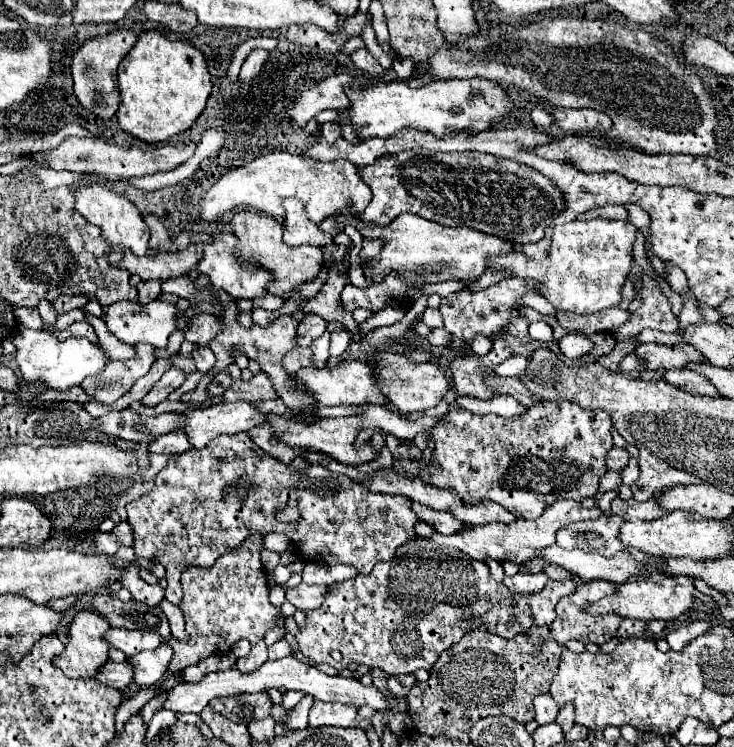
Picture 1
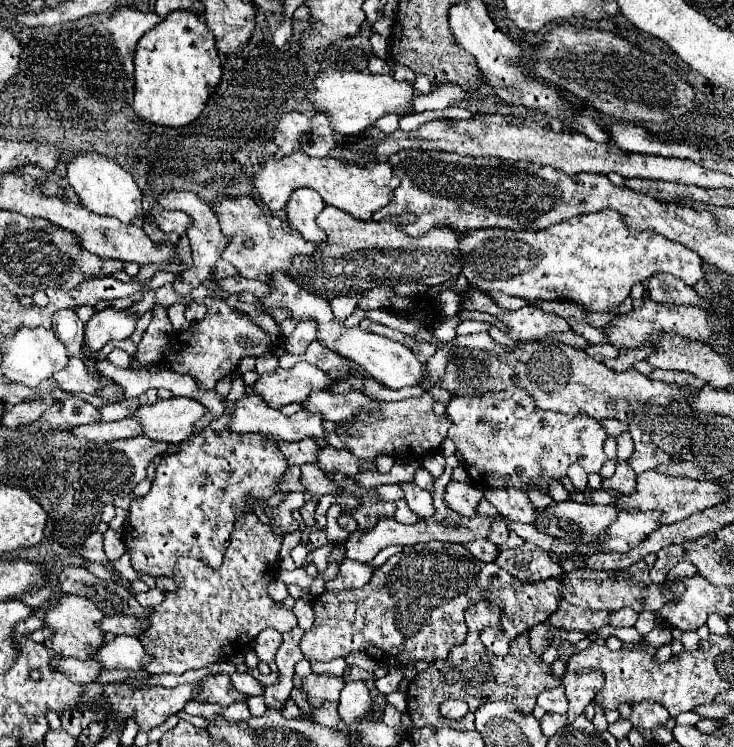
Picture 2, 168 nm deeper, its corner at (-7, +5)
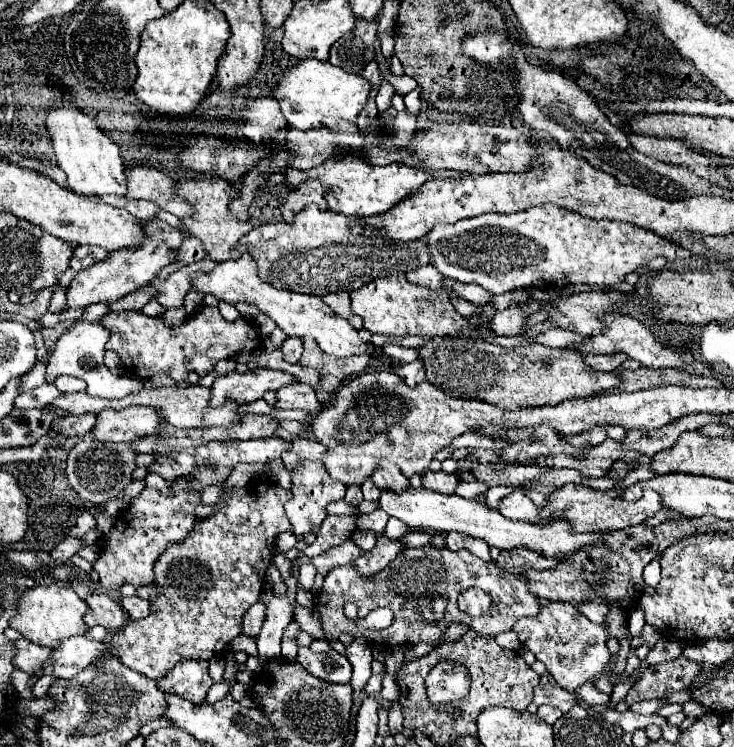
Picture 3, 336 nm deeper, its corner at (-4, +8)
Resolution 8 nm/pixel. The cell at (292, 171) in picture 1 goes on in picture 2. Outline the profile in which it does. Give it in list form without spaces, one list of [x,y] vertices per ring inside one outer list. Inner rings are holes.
[[[291,153],[287,157],[269,157],[263,161],[255,175],[255,187],[263,203],[271,211],[279,211],[287,205],[291,193],[299,187],[315,189],[327,205],[333,205],[355,219],[369,221],[373,213],[385,207],[393,199],[393,189],[399,185],[399,179],[393,175],[393,165],[389,161],[369,163],[365,169],[355,167],[353,163],[341,163],[333,157],[311,159],[305,153]]]

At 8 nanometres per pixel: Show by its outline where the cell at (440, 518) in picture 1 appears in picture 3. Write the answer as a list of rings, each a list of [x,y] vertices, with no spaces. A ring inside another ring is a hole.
[[[382,462],[380,468],[372,474],[372,480],[376,488],[388,492],[404,492],[410,488],[410,478],[402,476],[402,472],[390,462]]]

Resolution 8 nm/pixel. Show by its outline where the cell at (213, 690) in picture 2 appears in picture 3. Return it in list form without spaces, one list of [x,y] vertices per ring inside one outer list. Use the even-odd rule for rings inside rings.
[[[184,660],[182,664],[176,664],[170,670],[170,674],[160,678],[158,686],[166,694],[178,694],[180,698],[192,704],[204,704],[206,692],[212,686],[212,678],[208,674],[208,662]]]

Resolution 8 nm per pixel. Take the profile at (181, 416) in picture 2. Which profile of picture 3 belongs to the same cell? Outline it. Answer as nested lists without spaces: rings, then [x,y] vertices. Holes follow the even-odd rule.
[[[134,406],[126,410],[106,410],[98,414],[94,438],[102,442],[134,442],[144,436],[156,436],[164,416],[154,408]]]

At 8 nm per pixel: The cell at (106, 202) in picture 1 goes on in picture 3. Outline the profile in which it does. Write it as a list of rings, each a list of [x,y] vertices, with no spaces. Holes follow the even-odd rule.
[[[52,104],[50,116],[46,118],[46,126],[48,126],[48,132],[54,142],[58,166],[66,172],[68,186],[74,194],[84,196],[84,198],[102,198],[108,194],[126,196],[126,190],[128,190],[126,188],[126,166],[120,156],[120,148],[98,128],[98,124],[94,120],[90,120],[86,114],[82,114],[74,104]]]

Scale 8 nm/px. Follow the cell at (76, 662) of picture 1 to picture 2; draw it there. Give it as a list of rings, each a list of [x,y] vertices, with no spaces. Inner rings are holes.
[[[61,595],[57,597],[55,603],[49,605],[43,623],[45,627],[53,629],[55,633],[45,641],[49,649],[53,649],[61,657],[75,657],[75,659],[87,659],[89,649],[97,649],[103,645],[103,631],[97,627],[97,623],[105,615],[95,607],[93,601],[87,597],[77,597],[77,595]]]

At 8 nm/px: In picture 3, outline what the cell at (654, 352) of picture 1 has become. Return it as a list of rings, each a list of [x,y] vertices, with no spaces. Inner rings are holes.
[[[614,352],[614,354],[586,354],[584,360],[588,366],[596,368],[596,370],[604,370],[604,372],[612,372],[612,370],[618,370],[620,364],[626,360],[628,356],[622,354],[622,352]]]

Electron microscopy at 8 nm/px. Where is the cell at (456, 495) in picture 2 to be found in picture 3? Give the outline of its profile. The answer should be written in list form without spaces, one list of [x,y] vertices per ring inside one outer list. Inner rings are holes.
[[[426,472],[424,474],[424,488],[434,490],[434,492],[442,492],[442,494],[454,494],[458,486],[458,478],[452,474],[444,474],[444,472]]]

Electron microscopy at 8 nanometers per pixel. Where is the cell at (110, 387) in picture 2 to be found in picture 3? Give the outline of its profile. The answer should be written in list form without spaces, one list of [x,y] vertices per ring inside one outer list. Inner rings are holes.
[[[76,322],[72,328],[68,328],[56,342],[54,354],[50,356],[50,362],[46,366],[46,380],[52,382],[60,374],[70,374],[76,378],[82,378],[86,386],[88,396],[100,396],[100,398],[126,398],[130,394],[136,394],[140,386],[144,386],[138,378],[120,378],[112,374],[104,364],[105,344],[110,338],[110,330],[102,326],[100,322]]]

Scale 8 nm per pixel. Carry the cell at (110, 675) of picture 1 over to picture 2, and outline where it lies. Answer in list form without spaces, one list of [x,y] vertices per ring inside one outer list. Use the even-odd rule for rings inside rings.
[[[53,657],[51,659],[51,667],[63,671],[65,675],[69,675],[69,679],[73,683],[85,685],[85,683],[93,683],[95,677],[101,673],[101,667],[97,661],[93,659],[69,659],[69,657]]]

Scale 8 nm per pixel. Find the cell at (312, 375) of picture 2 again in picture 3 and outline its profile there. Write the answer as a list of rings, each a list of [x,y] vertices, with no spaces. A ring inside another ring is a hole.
[[[256,368],[254,372],[230,372],[226,376],[216,378],[212,384],[212,398],[210,404],[222,406],[228,396],[236,398],[238,402],[254,402],[260,400],[268,390],[278,390],[282,386],[296,384],[298,380],[292,374],[270,370],[270,368]]]

